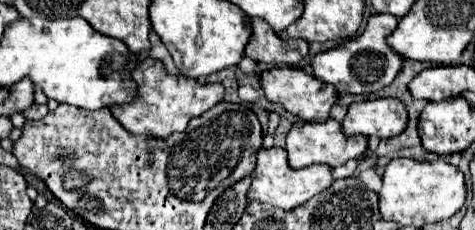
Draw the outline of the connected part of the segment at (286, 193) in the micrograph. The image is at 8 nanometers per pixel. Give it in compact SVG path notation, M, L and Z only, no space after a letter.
M261 148L257 152L257 166L255 166L253 182L251 182L251 188L249 188L247 196L251 200L261 202L261 204L271 204L271 206L289 210L289 208L297 208L297 206L305 204L315 194L323 192L325 188L331 186L331 182L333 182L331 166L315 164L315 166L309 166L309 168L293 170L287 164L287 152L283 148L269 148L269 150Z

